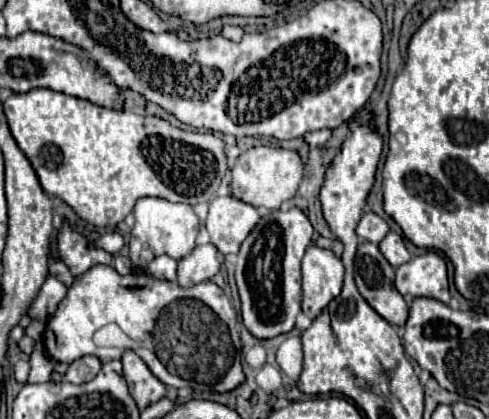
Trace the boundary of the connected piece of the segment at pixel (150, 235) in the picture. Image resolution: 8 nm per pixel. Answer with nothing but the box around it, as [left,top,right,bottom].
[129,197,199,269]

